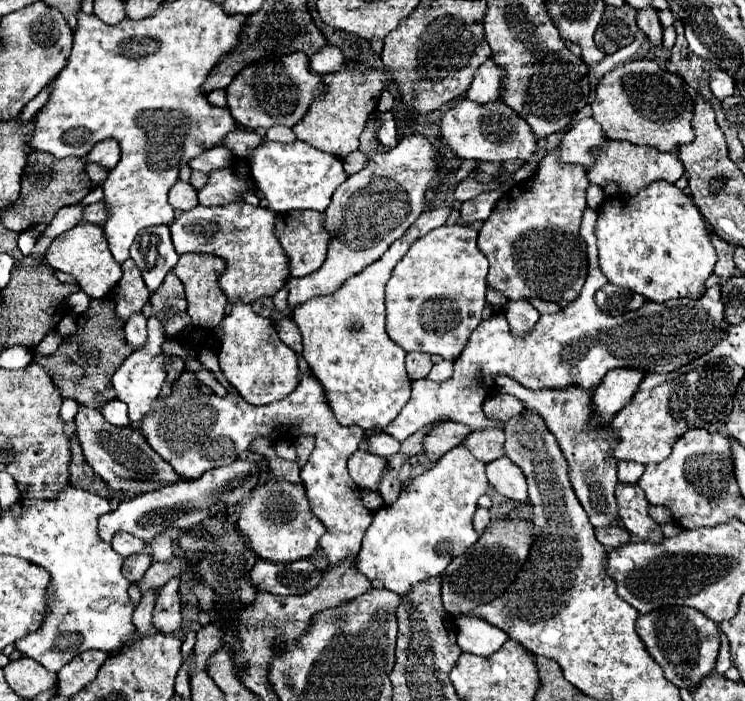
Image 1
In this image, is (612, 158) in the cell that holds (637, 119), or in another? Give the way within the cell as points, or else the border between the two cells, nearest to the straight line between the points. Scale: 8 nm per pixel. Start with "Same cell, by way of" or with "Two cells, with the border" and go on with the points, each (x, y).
Two cells, with the border (607, 139), (620, 142), (631, 142), (636, 146), (649, 146), (650, 148), (660, 150), (660, 152), (677, 153)

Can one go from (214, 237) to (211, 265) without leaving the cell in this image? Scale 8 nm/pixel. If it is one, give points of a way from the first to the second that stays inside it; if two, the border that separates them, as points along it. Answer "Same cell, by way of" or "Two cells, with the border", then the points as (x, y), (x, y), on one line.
Two cells, with the border (179, 255), (197, 252), (213, 254), (223, 258), (223, 261), (226, 261), (226, 267), (219, 283), (220, 288), (228, 296), (229, 303)

